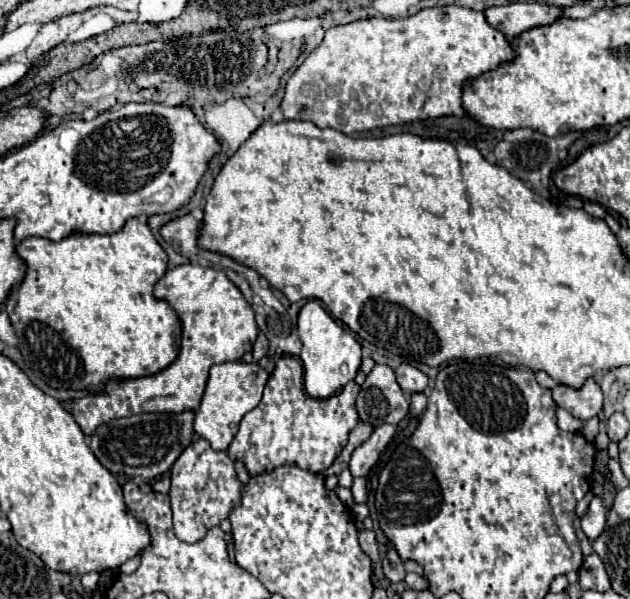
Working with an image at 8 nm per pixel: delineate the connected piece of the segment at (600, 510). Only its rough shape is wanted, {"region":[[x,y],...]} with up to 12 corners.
{"region":[[594,496],[582,532],[594,542],[606,526],[602,500]]}

